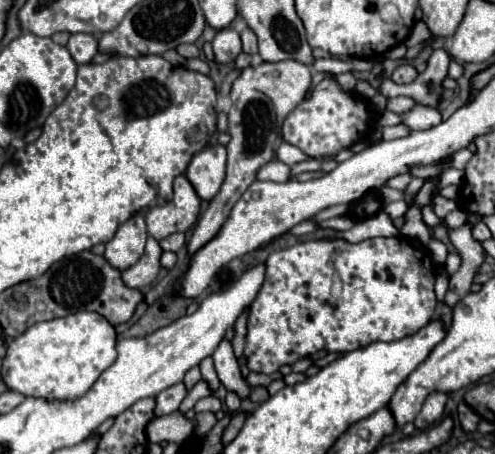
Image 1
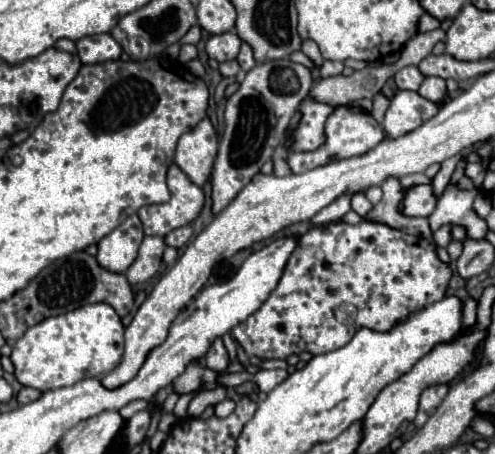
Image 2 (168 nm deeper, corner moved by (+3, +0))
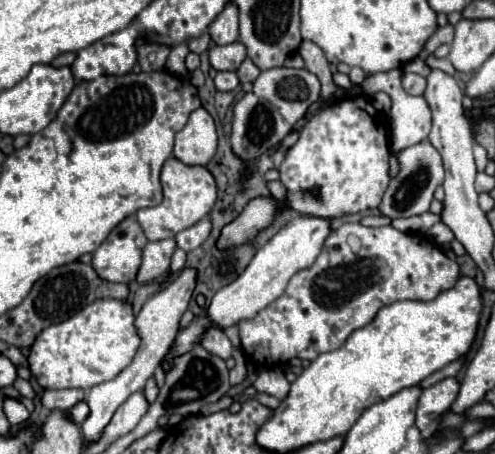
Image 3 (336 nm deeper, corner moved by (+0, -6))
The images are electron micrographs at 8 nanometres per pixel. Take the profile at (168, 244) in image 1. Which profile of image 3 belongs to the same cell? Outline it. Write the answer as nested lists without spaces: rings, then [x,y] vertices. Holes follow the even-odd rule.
[[[205,219],[205,221],[195,223],[193,227],[177,233],[175,241],[177,241],[177,247],[181,247],[183,251],[193,251],[209,237],[209,233],[211,233],[211,223]]]

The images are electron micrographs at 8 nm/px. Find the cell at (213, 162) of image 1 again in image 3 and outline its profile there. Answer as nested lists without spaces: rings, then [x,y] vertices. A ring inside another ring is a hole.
[[[199,107],[189,115],[187,125],[175,135],[173,155],[185,165],[205,167],[217,151],[217,129],[213,117]]]

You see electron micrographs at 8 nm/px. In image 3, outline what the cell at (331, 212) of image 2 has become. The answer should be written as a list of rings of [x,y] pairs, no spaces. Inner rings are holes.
[[[369,95],[341,99],[313,117],[301,131],[299,141],[287,151],[279,173],[289,199],[297,201],[303,215],[333,219],[373,211],[379,207],[389,185],[389,133],[381,113],[371,105]],[[319,187],[319,201],[309,189]]]

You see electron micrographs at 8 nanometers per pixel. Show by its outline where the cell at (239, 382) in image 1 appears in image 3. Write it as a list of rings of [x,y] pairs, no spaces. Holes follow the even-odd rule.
[[[209,329],[201,341],[201,345],[215,357],[221,357],[221,359],[229,359],[231,353],[233,353],[233,347],[231,347],[231,341],[227,339],[227,335],[219,329]]]

